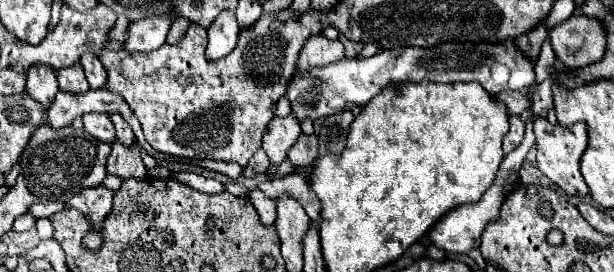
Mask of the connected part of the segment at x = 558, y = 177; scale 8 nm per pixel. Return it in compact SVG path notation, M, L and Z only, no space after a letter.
M534 115L534 133L536 133L536 147L538 147L538 167L540 171L558 187L562 187L568 195L586 195L588 185L582 179L580 173L580 159L588 147L588 131L584 123L574 123L572 127L562 125L550 125L546 117Z

